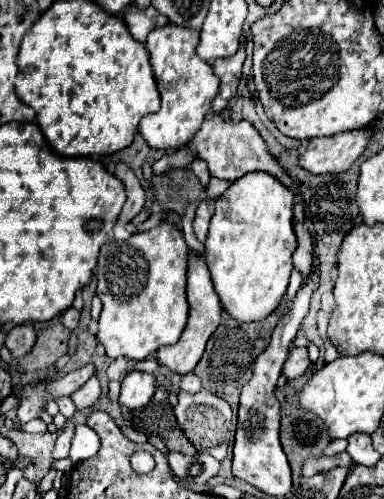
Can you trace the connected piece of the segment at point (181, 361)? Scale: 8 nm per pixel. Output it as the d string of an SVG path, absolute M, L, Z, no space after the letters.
M189 255L189 271L187 271L187 297L189 297L189 321L185 325L185 331L181 335L181 339L165 349L157 349L155 351L155 359L159 363L159 367L169 369L171 373L179 373L179 375L187 375L191 373L205 349L207 339L211 337L211 333L217 329L219 321L221 321L221 301L213 289L213 281L209 275L209 269L205 265L205 261L199 255Z

